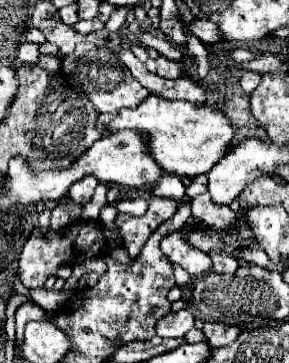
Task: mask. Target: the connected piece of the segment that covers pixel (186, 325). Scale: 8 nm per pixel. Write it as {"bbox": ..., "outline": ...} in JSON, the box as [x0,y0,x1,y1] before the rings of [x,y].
{"bbox":[157,311,195,337],"outline":[[[171,311],[157,323],[157,335],[159,337],[185,337],[185,333],[195,325],[195,317],[191,311]]]}

